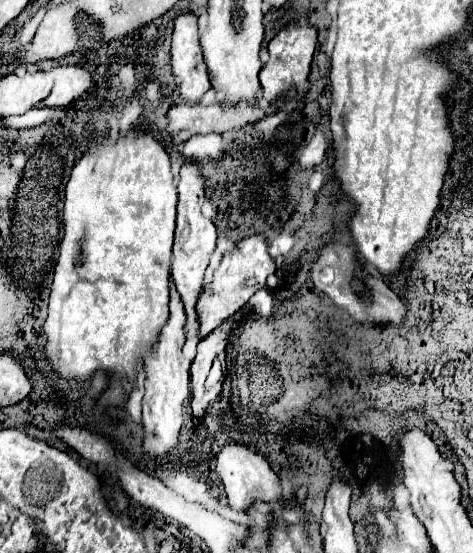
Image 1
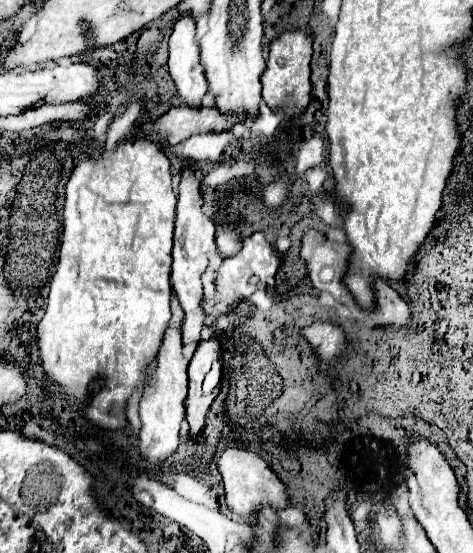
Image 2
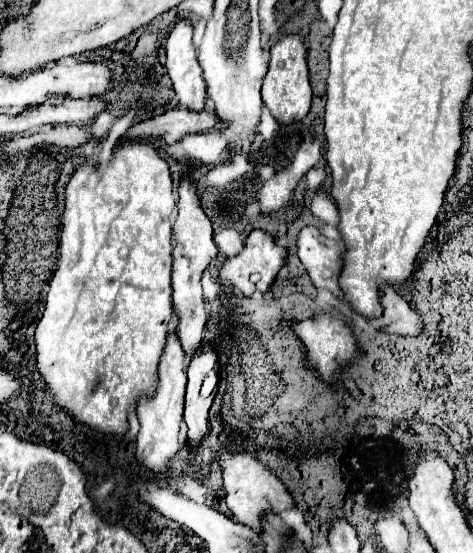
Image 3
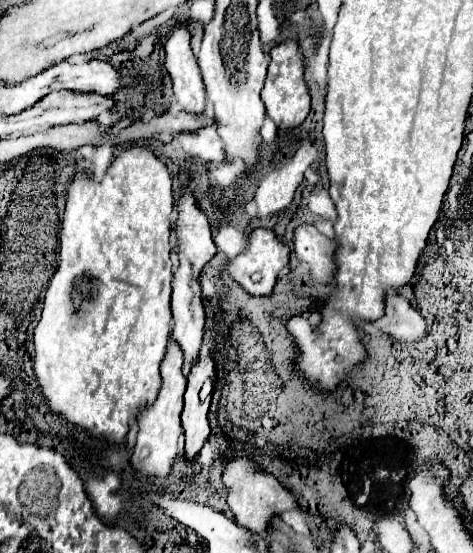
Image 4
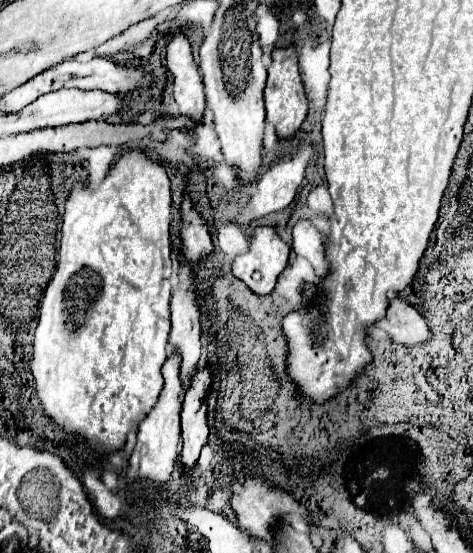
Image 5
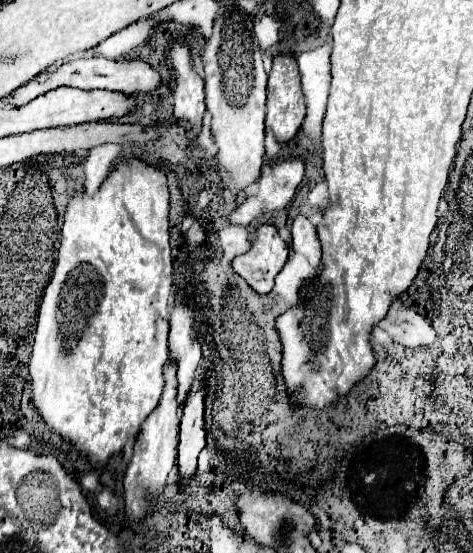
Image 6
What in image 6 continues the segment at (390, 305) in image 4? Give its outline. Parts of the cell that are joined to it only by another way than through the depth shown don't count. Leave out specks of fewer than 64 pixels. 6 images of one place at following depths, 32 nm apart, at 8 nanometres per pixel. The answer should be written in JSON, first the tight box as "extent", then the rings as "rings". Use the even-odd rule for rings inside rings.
{"extent":[378,304,438,348],"rings":[[[400,304],[400,310],[390,308],[384,322],[378,324],[388,334],[402,340],[402,346],[406,348],[428,348],[438,340],[436,330],[430,326],[430,322],[420,316],[416,310],[406,308]]]}

